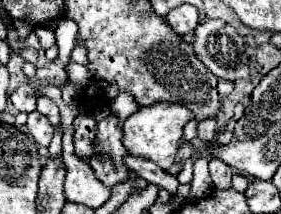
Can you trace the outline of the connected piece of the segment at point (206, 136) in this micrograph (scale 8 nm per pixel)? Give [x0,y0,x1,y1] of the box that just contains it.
[197,119,215,143]

